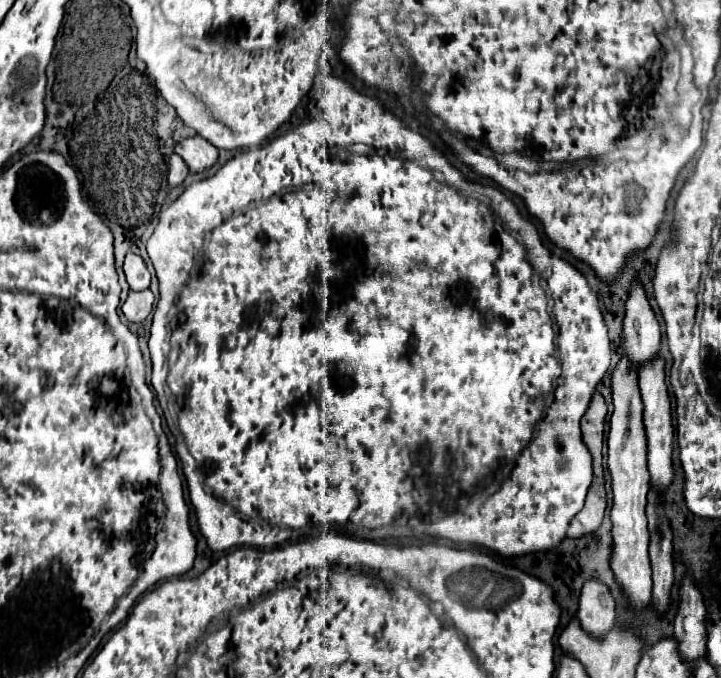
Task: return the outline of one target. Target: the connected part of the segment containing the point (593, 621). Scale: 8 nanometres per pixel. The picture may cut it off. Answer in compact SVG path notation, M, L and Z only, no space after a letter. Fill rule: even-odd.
M594 578L588 580L582 588L580 608L576 616L588 636L592 636L594 640L602 640L614 626L616 618L616 604L608 588Z

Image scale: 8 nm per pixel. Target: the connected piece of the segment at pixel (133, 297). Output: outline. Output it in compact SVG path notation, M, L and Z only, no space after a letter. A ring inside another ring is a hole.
M150 290L130 292L126 302L122 304L122 312L130 322L142 322L150 314L152 302L154 302L154 294Z

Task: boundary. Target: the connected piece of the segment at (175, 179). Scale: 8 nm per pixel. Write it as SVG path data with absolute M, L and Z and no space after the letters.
M172 154L170 162L168 162L168 182L170 182L170 186L182 184L186 176L188 176L188 168L186 168L184 160L180 156Z

